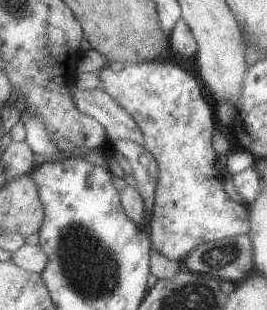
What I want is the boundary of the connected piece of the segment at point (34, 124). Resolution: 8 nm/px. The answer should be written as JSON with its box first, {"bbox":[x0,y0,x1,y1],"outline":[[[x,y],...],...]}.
{"bbox":[20,111,59,163],"outline":[[[22,111],[20,119],[24,125],[26,136],[24,142],[31,148],[31,151],[39,157],[43,157],[45,162],[53,163],[58,161],[59,149],[53,145],[53,142],[49,139],[47,131],[45,131],[45,125],[41,125],[39,117],[33,117],[29,115],[27,111]]]}

